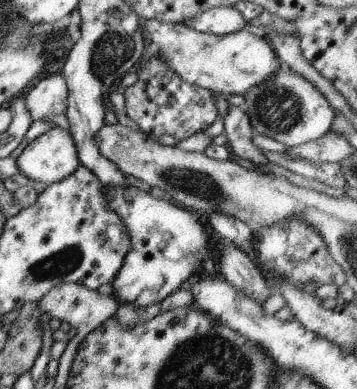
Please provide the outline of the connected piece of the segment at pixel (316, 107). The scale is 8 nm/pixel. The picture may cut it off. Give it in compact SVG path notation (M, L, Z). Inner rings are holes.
M284 65L271 77L245 91L243 98L243 111L249 119L251 129L289 148L320 139L329 131L329 125L336 116L335 109L309 80Z

